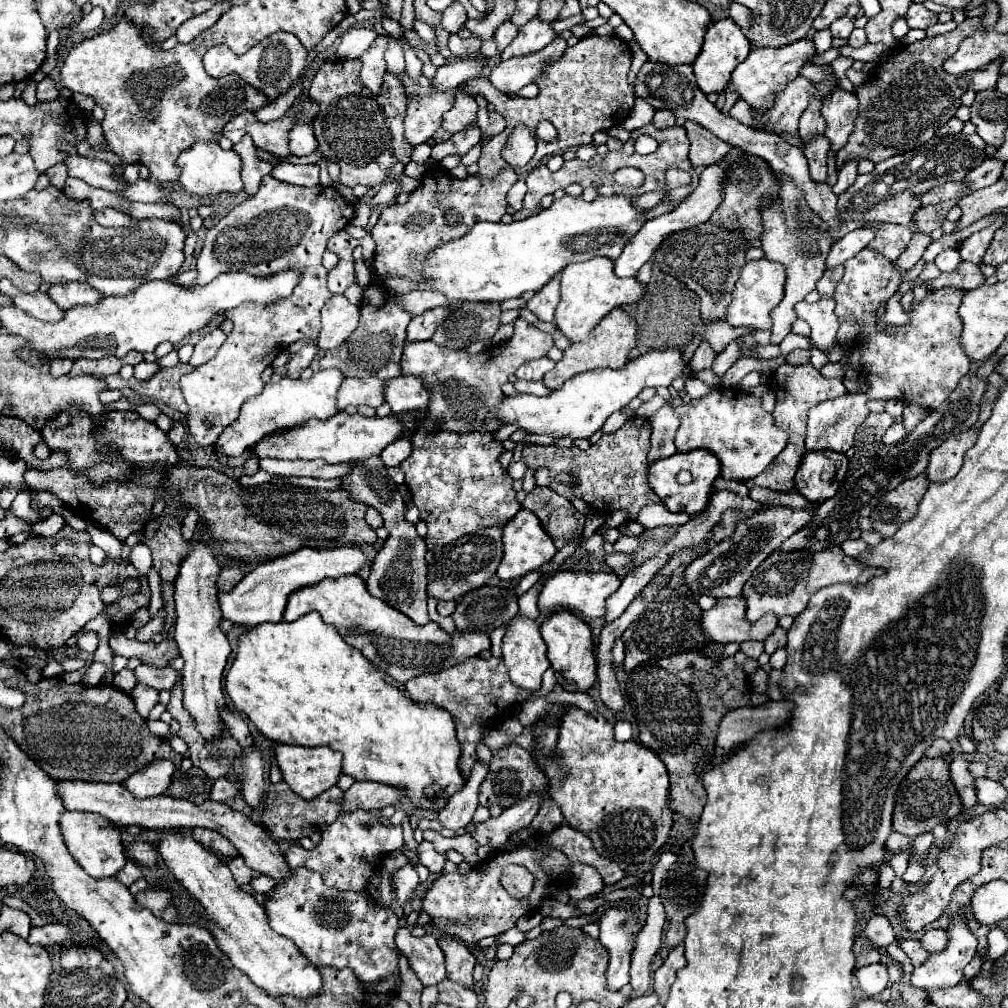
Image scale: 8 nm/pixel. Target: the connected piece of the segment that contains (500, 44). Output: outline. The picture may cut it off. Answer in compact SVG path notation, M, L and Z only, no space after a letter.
M505 22L505 24L501 24L499 28L497 28L497 32L495 32L495 42L497 42L497 50L499 52L503 52L509 44L511 44L511 40L517 36L517 26L515 24L511 24L511 22Z

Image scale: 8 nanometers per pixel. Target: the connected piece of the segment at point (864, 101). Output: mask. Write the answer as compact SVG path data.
M969 16L953 32L945 32L935 38L925 38L907 46L897 46L891 54L881 58L877 68L867 76L867 82L855 88L859 100L855 128L847 144L837 152L837 168L847 160L887 160L895 154L905 154L905 150L915 150L929 142L937 128L941 128L949 118L955 116L961 106L961 96L967 90L993 90L999 78L1001 62L991 62L983 70L975 70L961 76L951 76L943 70L943 62L959 48L961 38L975 32L979 24L977 16Z

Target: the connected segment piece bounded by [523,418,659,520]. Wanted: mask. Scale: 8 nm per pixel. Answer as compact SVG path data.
M627 420L617 432L603 434L597 444L593 444L589 450L581 450L577 446L571 448L557 448L557 446L537 446L527 444L523 448L523 462L533 468L547 468L551 478L555 478L559 472L569 472L577 478L577 488L565 488L557 482L551 482L551 488L557 494L571 499L579 496L583 498L593 510L611 514L617 510L625 510L629 520L637 520L639 512L647 504L657 504L659 498L653 494L651 486L647 484L647 452L649 452L649 436L651 436L651 424L643 420Z

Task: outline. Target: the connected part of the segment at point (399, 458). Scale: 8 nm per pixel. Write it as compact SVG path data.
M399 438L397 442L385 448L381 460L385 462L385 466L399 466L409 454L411 454L411 442L407 438Z

